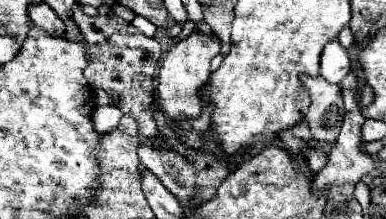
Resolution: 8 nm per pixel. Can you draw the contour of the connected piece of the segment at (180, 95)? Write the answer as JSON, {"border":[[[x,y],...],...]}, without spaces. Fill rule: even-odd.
{"border":[[[199,30],[191,32],[185,40],[179,40],[169,48],[169,52],[163,58],[163,66],[159,70],[159,84],[157,84],[157,102],[163,114],[169,120],[179,118],[197,118],[203,108],[201,90],[209,82],[209,64],[213,56],[217,56],[221,50],[221,40],[215,34],[203,34]]]}

